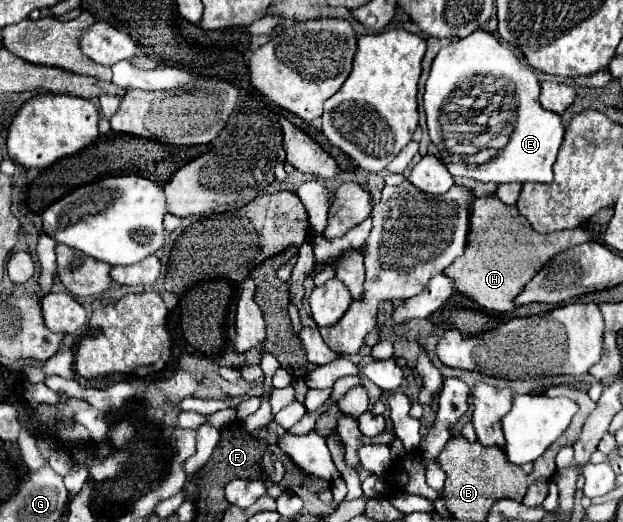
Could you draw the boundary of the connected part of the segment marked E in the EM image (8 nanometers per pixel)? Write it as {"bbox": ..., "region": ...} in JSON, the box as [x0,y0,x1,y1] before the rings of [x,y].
{"bbox":[423,31,565,183],"region":[[[473,31],[469,37],[459,39],[455,45],[443,47],[439,51],[439,55],[435,57],[433,65],[431,65],[431,73],[425,85],[425,95],[423,95],[423,107],[425,107],[425,115],[427,115],[427,127],[429,127],[429,137],[431,141],[437,145],[439,153],[441,153],[441,161],[449,167],[451,175],[455,177],[469,177],[469,179],[477,179],[477,181],[493,181],[493,183],[551,183],[553,179],[553,165],[557,161],[557,153],[559,147],[563,143],[565,137],[565,125],[561,121],[559,115],[547,111],[541,107],[539,103],[539,79],[533,73],[533,69],[529,65],[523,65],[517,55],[507,49],[505,45],[501,45],[491,33],[487,31]]]}

